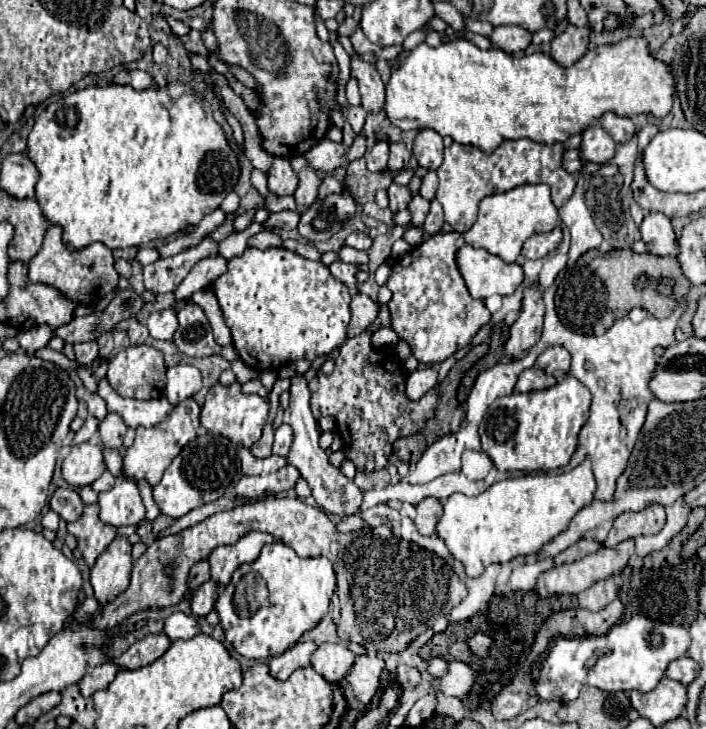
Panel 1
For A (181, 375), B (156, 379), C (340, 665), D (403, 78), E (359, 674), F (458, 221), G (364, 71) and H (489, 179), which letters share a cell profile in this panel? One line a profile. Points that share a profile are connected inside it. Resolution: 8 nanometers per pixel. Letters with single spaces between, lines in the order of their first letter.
A
B
C
D
E
F H
G

